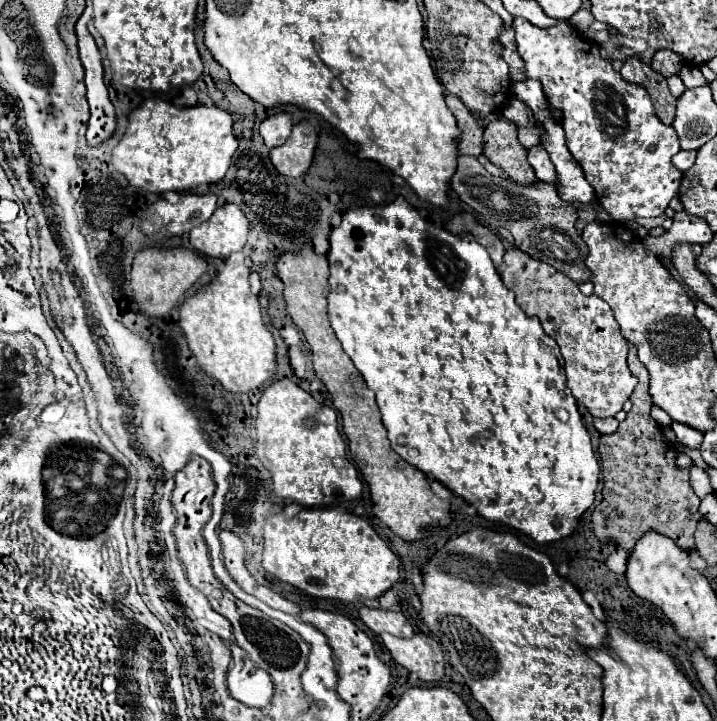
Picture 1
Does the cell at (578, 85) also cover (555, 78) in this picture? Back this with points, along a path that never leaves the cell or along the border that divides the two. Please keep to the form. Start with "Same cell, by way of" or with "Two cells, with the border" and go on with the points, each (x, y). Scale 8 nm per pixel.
Same cell, by way of (559, 71)

